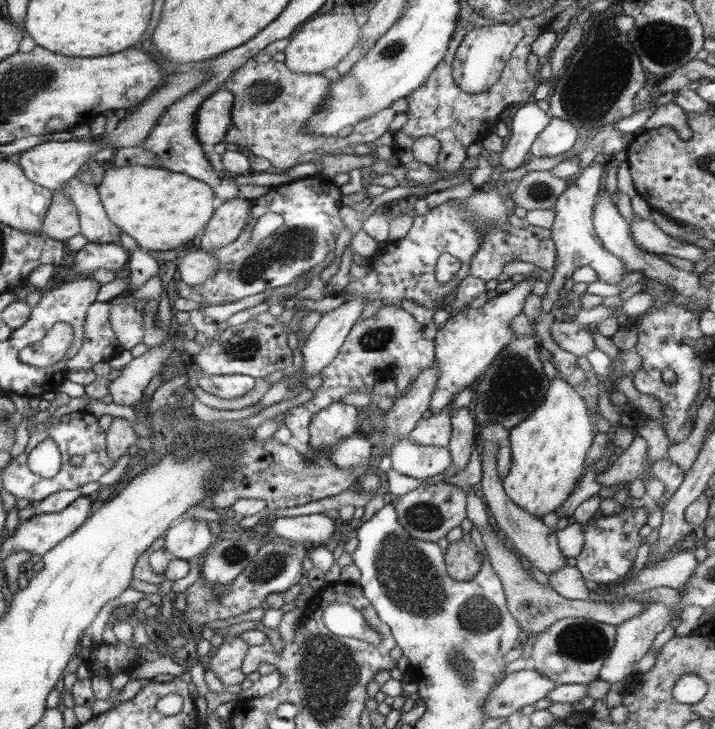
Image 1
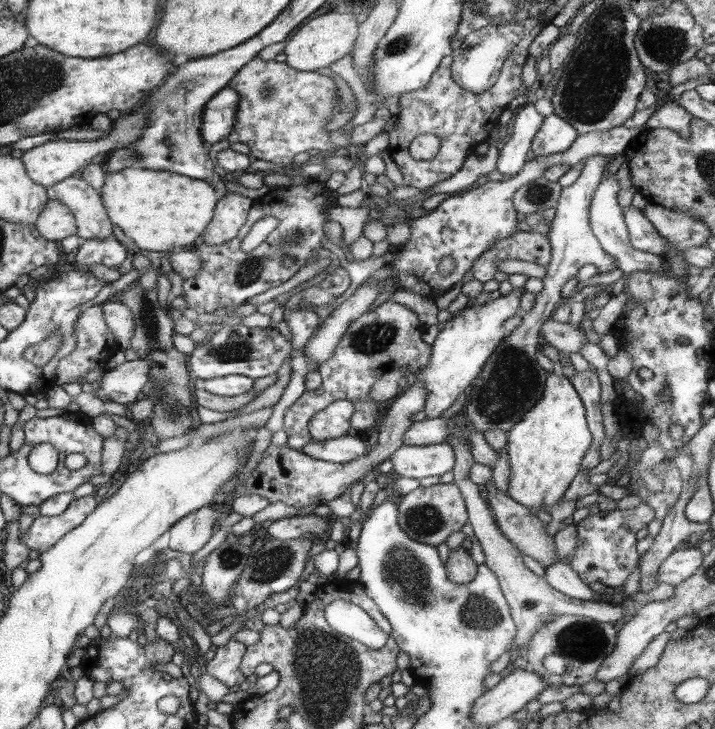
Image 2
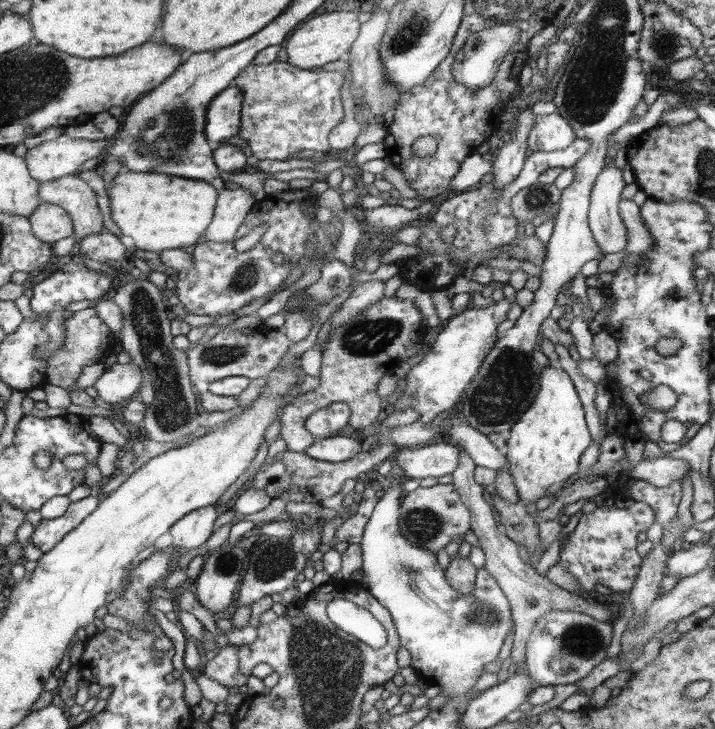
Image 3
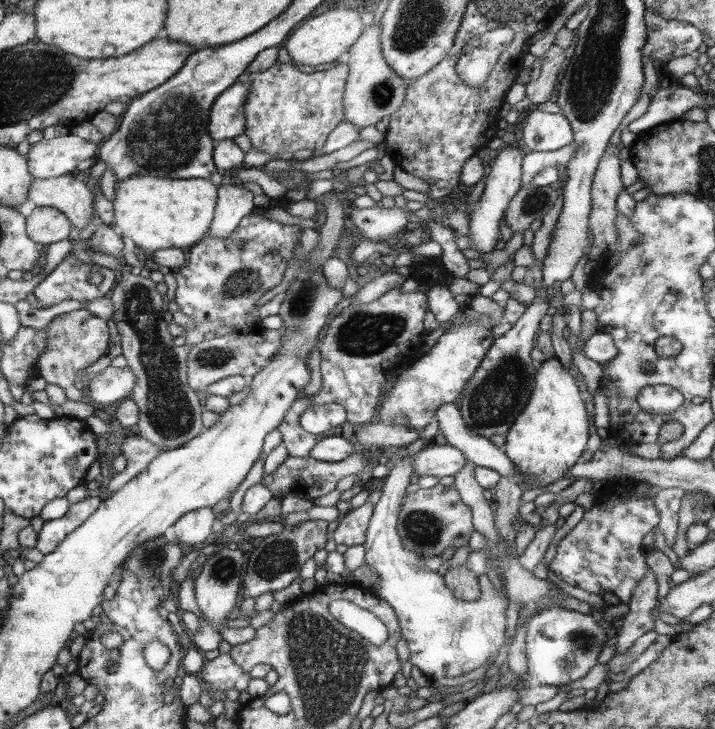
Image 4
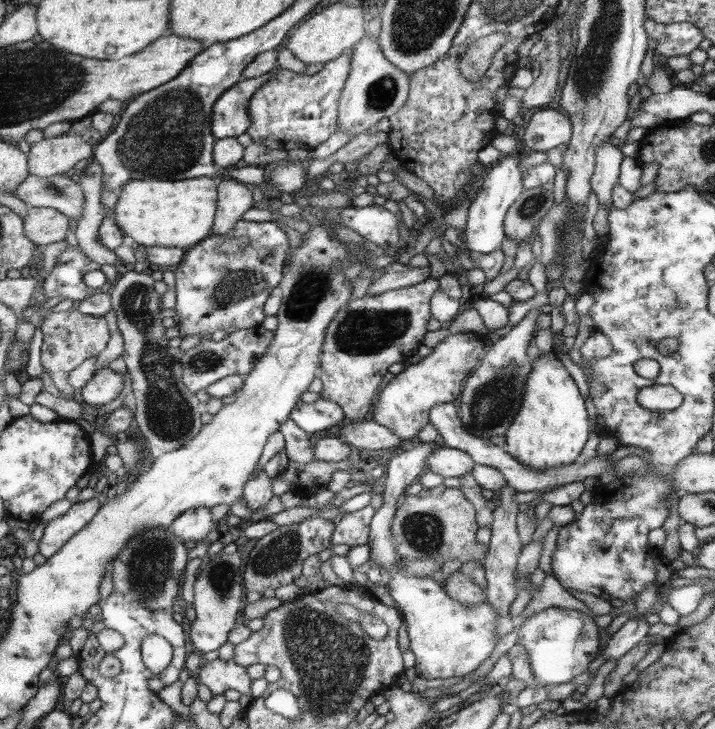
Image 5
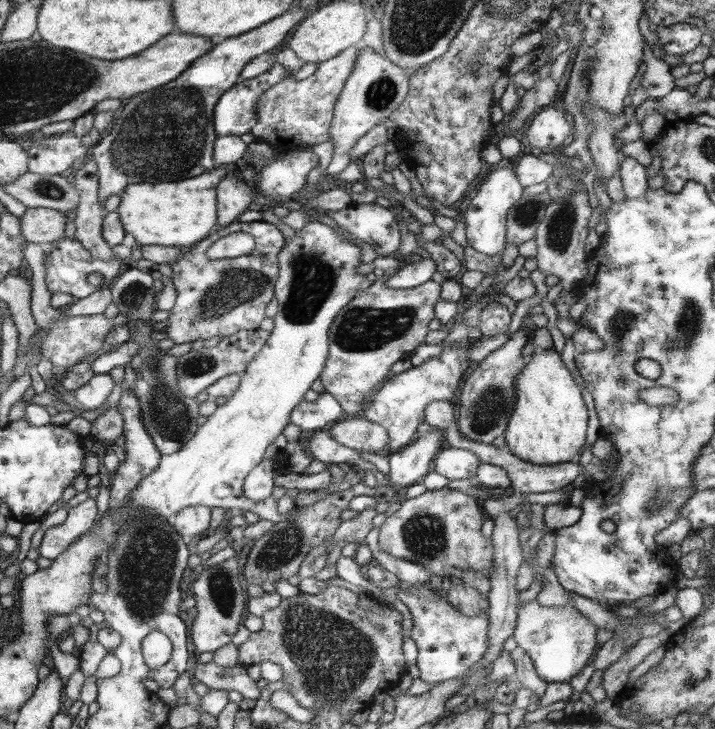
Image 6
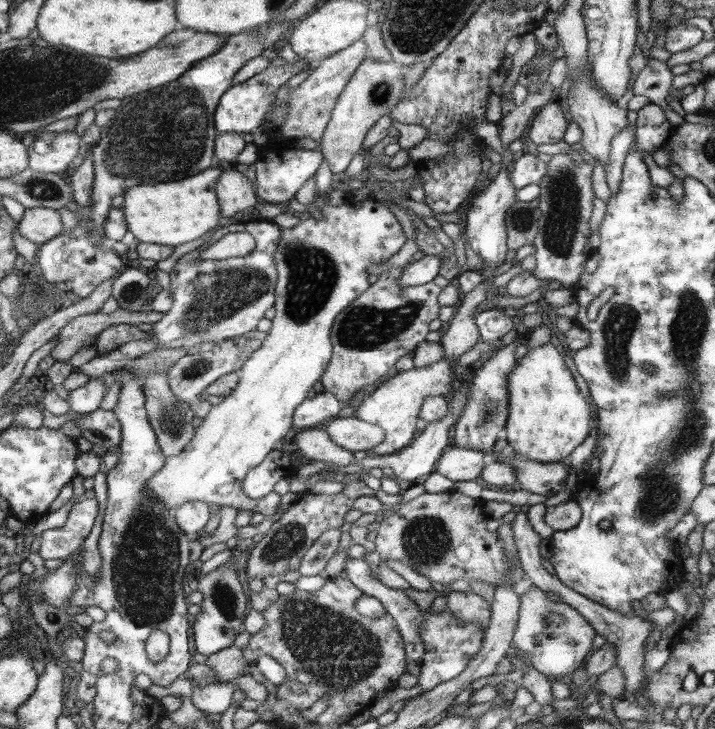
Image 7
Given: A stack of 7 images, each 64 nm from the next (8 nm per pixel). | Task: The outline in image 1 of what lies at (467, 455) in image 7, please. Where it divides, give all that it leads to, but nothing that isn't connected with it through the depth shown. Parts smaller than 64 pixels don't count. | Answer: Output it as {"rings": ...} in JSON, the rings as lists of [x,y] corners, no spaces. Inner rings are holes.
{"rings":[[[409,436],[401,439],[389,453],[392,470],[403,476],[424,481],[436,478],[453,465],[448,448],[416,445]]]}

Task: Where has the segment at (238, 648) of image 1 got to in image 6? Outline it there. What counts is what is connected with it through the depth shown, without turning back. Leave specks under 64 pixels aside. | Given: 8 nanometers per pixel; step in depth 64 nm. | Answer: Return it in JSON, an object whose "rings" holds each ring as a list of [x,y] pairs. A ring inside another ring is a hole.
{"rings":[[[214,661],[208,663],[198,662],[194,672],[195,682],[204,682],[209,689],[237,690],[242,697],[258,701],[261,691],[258,684],[246,673],[247,666],[232,666],[222,668]]]}

